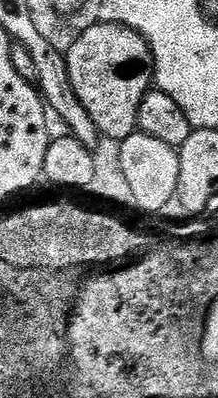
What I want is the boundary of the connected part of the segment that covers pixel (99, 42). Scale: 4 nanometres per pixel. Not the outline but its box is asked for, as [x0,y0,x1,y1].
[66,20,153,143]

